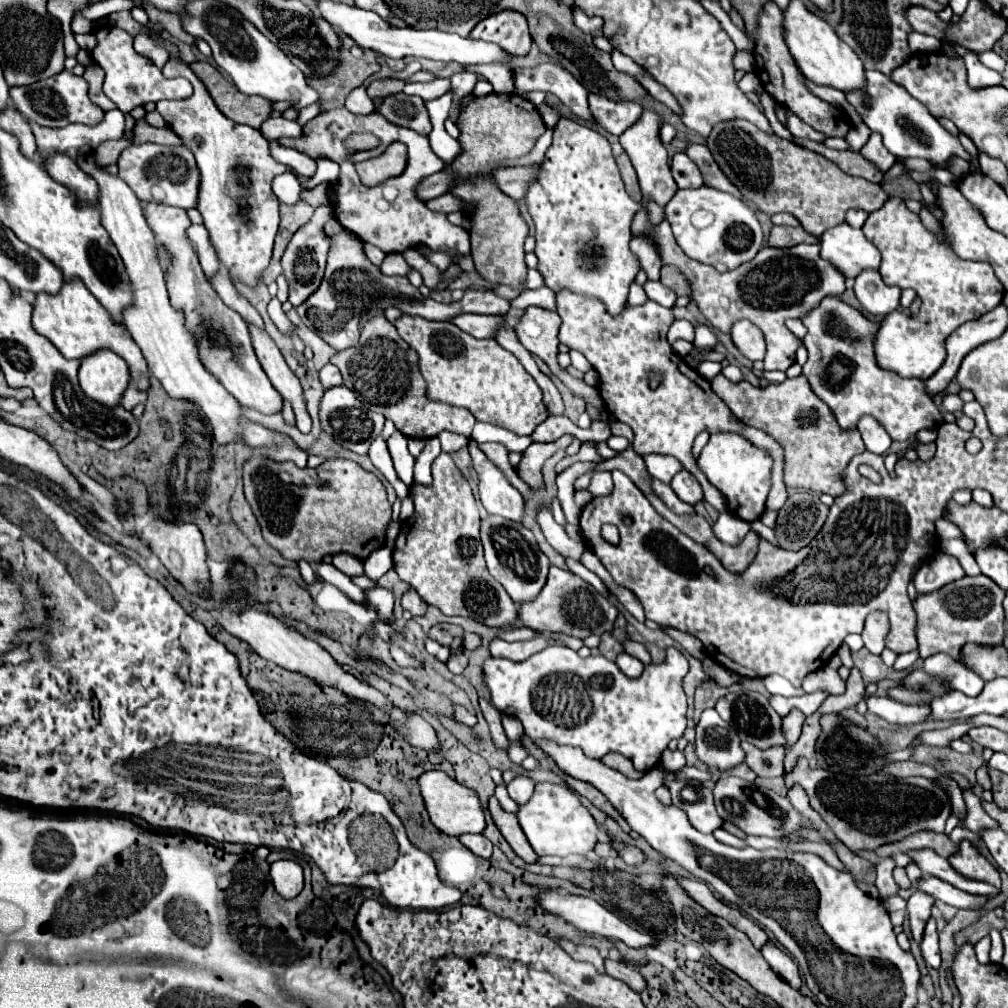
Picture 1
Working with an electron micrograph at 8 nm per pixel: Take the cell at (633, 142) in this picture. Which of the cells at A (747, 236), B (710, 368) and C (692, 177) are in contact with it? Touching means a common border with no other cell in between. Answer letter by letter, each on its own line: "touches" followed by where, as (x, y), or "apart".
A: touches (671, 198)
B: apart
C: touches (673, 177)

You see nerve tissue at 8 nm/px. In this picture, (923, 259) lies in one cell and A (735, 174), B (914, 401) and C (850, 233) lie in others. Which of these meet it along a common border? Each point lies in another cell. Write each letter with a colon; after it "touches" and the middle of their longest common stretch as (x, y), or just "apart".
A: touches (880, 207)
B: touches (884, 367)
C: touches (875, 246)

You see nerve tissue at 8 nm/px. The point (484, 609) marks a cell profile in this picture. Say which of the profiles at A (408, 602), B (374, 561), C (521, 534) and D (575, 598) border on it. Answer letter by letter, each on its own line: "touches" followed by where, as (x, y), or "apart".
A: touches (419, 596)
B: touches (392, 558)
C: touches (487, 566)
D: touches (516, 614)

